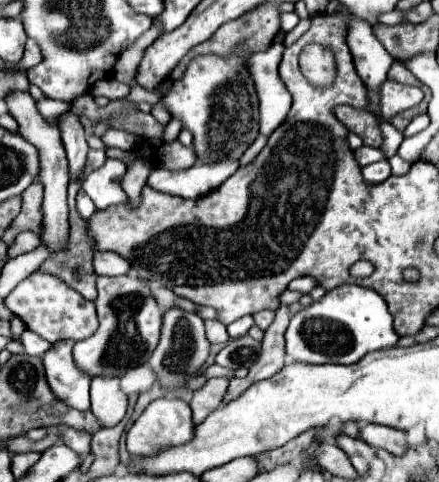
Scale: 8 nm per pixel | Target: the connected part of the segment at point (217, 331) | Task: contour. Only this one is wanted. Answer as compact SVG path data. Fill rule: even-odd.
M206 320L206 336L212 344L226 344L230 340L228 332L226 332L226 326L218 320Z

